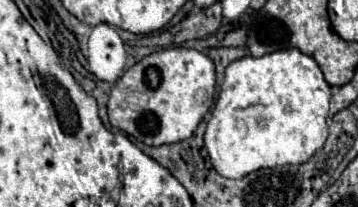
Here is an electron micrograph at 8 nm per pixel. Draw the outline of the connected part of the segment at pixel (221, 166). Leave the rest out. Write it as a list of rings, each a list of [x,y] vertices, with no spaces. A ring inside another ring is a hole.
[[[296,48],[232,62],[204,134],[216,172],[224,178],[244,178],[260,168],[308,162],[327,140],[326,120],[340,111],[332,100],[334,88],[340,86],[329,85],[316,60]]]

